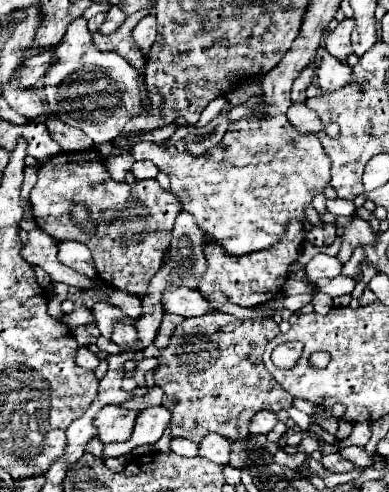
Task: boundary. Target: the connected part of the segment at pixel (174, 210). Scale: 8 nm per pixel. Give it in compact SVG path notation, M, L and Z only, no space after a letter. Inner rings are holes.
M95 150L61 152L57 156L45 160L37 170L37 184L31 190L31 198L29 200L31 200L33 218L35 218L37 226L43 232L47 232L57 242L79 240L79 242L87 244L91 254L93 254L97 274L101 276L105 286L117 288L117 290L125 290L125 292L135 294L135 296L143 296L145 294L145 290L149 286L149 280L161 268L163 254L165 254L165 250L167 250L167 246L171 242L171 230L173 230L175 216L181 212L181 204L179 204L177 196L173 196L171 192L163 190L157 180L141 180L137 184L127 184L127 182L117 184L115 180L111 180L107 166L101 160L97 162L97 152ZM75 204L83 204L89 210L91 220L95 224L95 232L93 234L87 234L81 226L71 222L71 206L75 206ZM107 208L119 212L119 218L113 224L107 224L99 216Z

